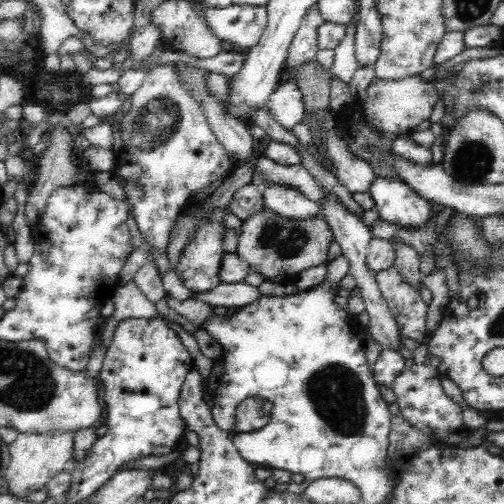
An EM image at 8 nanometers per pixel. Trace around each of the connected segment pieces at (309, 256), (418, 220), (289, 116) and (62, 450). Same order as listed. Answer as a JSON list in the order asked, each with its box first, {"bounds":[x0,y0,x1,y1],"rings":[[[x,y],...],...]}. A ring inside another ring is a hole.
[{"bounds":[235,208,333,284],"rings":[[[269,208],[243,220],[237,235],[235,253],[249,264],[249,272],[260,272],[264,280],[276,284],[293,283],[296,276],[311,266],[326,264],[333,234],[322,216],[314,218],[282,218]]]},{"bounds":[370,177,431,229],"rings":[[[375,177],[370,190],[379,218],[400,228],[419,229],[429,223],[431,208],[401,180]]]},{"bounds":[266,76,303,131],"rings":[[[289,76],[280,82],[270,95],[266,107],[272,118],[286,130],[291,131],[298,122],[303,120],[303,96],[294,76]]]},{"bounds":[3,431,74,498],"rings":[[[47,431],[19,433],[9,446],[10,463],[3,478],[8,484],[8,494],[14,498],[24,498],[28,492],[46,488],[46,484],[56,474],[65,470],[74,458],[74,432]]]}]

